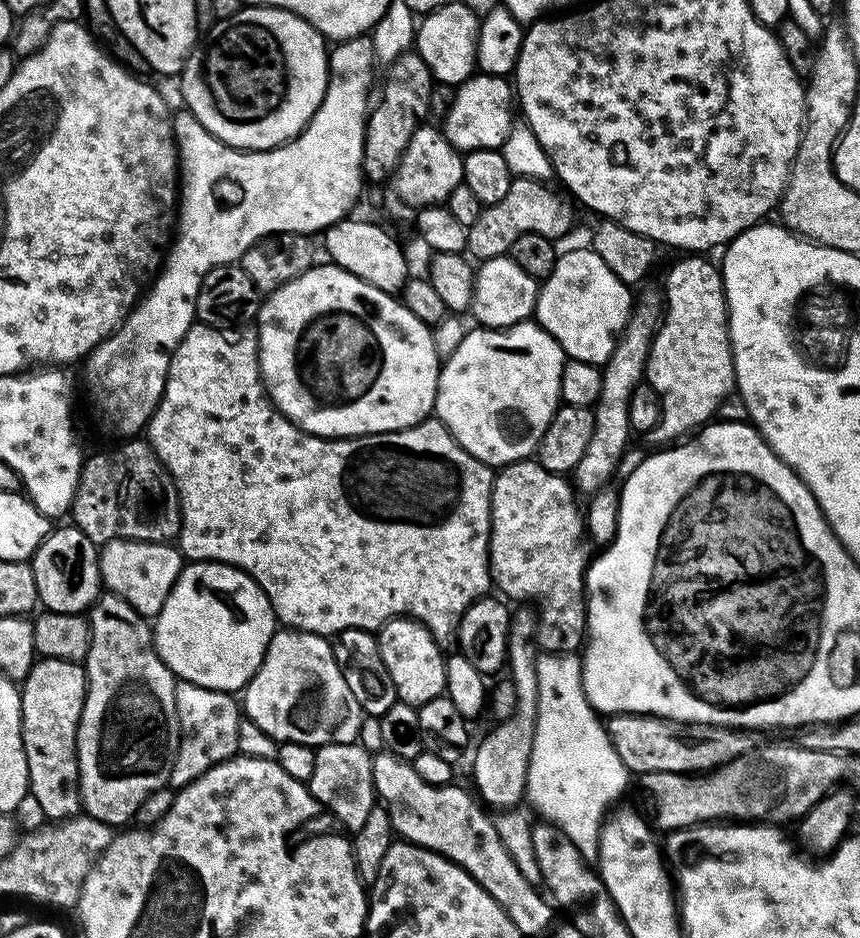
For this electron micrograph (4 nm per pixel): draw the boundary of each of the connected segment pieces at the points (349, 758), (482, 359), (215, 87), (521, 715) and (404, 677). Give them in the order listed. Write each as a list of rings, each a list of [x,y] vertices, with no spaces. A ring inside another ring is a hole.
[[[359,742],[355,744],[322,744],[316,748],[314,774],[306,781],[310,794],[317,805],[333,812],[349,833],[355,834],[365,825],[373,807],[378,804],[374,778],[372,777],[372,758]]]
[[[535,322],[515,324],[509,328],[485,328],[476,326],[465,331],[462,342],[440,365],[440,377],[436,387],[435,419],[441,420],[450,434],[474,458],[489,466],[516,464],[527,460],[540,445],[550,418],[554,418],[562,401],[562,370],[566,357],[562,346],[545,328]]]
[[[257,6],[257,8],[241,7],[238,14],[229,20],[216,20],[213,28],[209,30],[208,37],[203,37],[202,43],[193,51],[185,64],[180,81],[184,91],[184,103],[187,111],[193,112],[202,122],[202,126],[211,136],[217,136],[223,144],[228,144],[232,148],[241,150],[267,150],[269,148],[278,148],[281,144],[287,144],[295,136],[304,131],[304,127],[310,123],[313,114],[318,110],[322,98],[328,89],[328,53],[325,37],[320,35],[319,30],[313,24],[307,24],[300,16],[293,12],[287,12],[284,8],[266,8]]]
[[[519,605],[518,610],[513,609],[509,617],[509,632],[508,632],[508,671],[510,679],[515,688],[515,710],[508,719],[499,721],[479,744],[474,762],[472,764],[472,774],[474,782],[478,788],[477,795],[482,796],[483,803],[488,802],[490,805],[496,807],[496,810],[508,810],[515,807],[519,800],[523,799],[526,770],[529,766],[530,750],[533,748],[533,736],[536,733],[537,720],[537,672],[536,672],[536,650],[531,644],[538,628],[537,613],[529,605]]]
[[[411,618],[387,620],[379,628],[376,641],[382,654],[382,662],[386,662],[390,682],[394,682],[396,699],[399,703],[421,706],[445,695],[446,652],[432,637],[425,624],[420,624]]]

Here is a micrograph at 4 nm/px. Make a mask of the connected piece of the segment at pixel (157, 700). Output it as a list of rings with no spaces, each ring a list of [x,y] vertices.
[[[101,595],[87,613],[92,632],[87,660],[82,667],[88,682],[84,705],[76,735],[76,756],[80,760],[80,803],[89,816],[113,826],[124,824],[170,778],[176,760],[180,733],[176,727],[174,690],[178,680],[164,665],[154,647],[154,632],[149,621],[139,616],[130,605],[117,596]]]

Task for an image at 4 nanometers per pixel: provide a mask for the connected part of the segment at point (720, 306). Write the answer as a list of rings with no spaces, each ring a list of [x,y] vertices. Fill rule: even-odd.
[[[688,254],[680,259],[684,260],[678,261],[664,280],[662,319],[656,337],[652,339],[648,365],[644,371],[646,383],[660,399],[660,423],[650,433],[651,439],[656,439],[660,446],[679,441],[693,430],[707,425],[719,413],[721,402],[729,399],[736,388],[732,339],[728,336],[728,303],[724,297],[721,269],[717,265],[715,268],[708,258],[700,254]]]

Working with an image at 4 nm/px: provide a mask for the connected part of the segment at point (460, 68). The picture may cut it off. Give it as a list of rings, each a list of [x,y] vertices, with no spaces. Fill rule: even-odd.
[[[450,2],[427,13],[415,29],[415,51],[420,53],[433,77],[444,84],[459,86],[476,68],[476,34],[478,18],[462,2]]]

